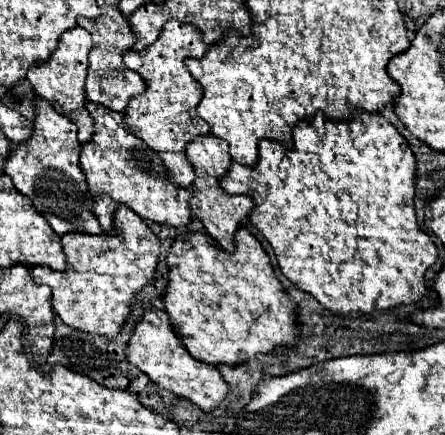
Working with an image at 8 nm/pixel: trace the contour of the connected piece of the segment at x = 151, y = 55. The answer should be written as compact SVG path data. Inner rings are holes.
M170 19L150 47L142 51L130 49L124 53L124 65L136 71L146 83L146 91L142 95L134 95L124 111L126 127L158 153L168 171L168 179L178 187L190 187L196 177L194 167L184 155L184 147L194 137L210 134L210 126L196 113L196 107L202 99L202 87L184 65L184 59L200 59L206 51L208 45L200 39L200 31L188 23Z

